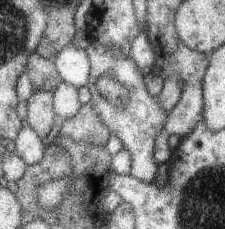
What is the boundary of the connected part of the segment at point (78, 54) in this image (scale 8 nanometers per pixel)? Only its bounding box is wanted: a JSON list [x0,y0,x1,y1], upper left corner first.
[54,42,90,89]

